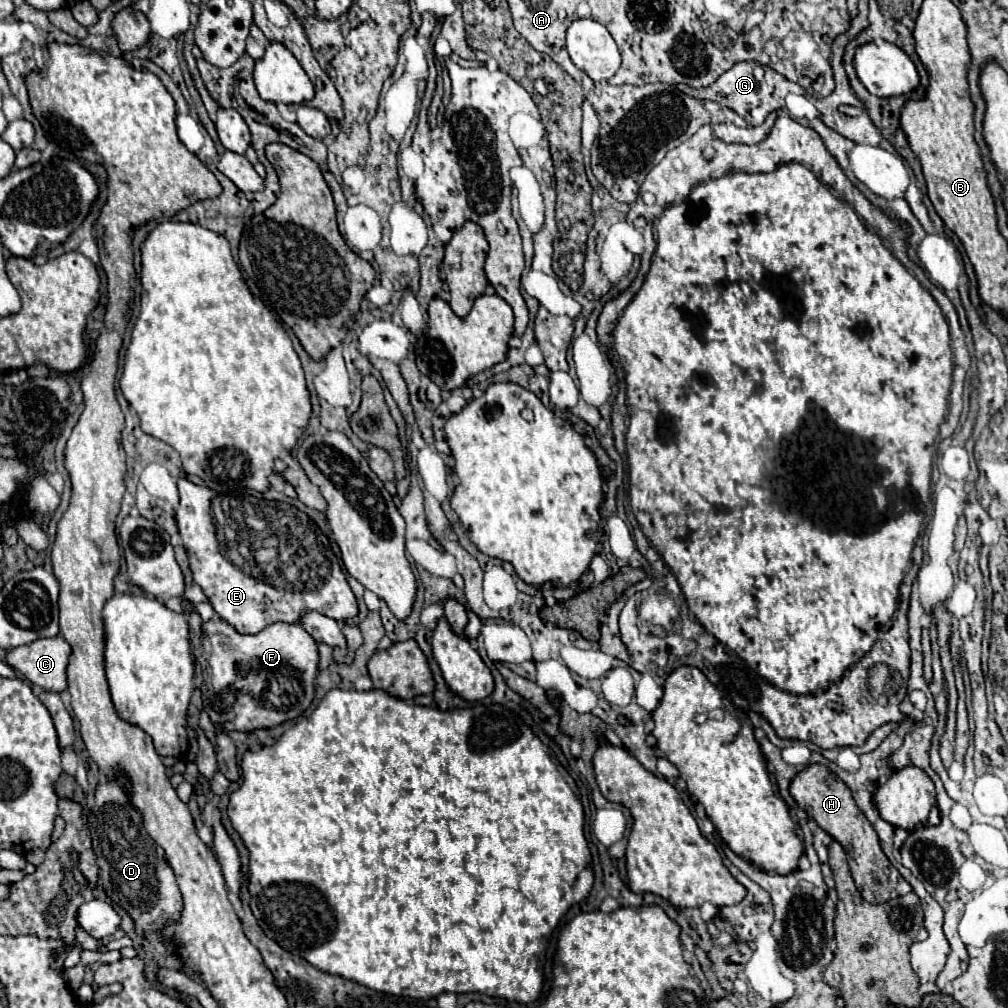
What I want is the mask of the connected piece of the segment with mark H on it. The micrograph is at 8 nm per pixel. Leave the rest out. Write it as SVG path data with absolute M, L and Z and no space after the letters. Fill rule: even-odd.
M809 764L805 770L801 770L791 782L791 796L807 812L809 818L817 820L817 824L825 832L829 832L835 840L843 844L843 848L847 850L847 860L849 860L853 880L863 900L871 904L881 904L881 902L887 902L891 898L911 892L911 884L899 874L895 866L891 866L891 862L883 854L879 836L875 834L875 828L871 826L871 822L855 804L849 786L843 780L839 780L827 766Z

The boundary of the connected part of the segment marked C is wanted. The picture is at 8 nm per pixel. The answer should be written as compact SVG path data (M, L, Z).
M63 636L39 638L27 646L9 650L7 664L43 690L63 692L67 690L69 656L71 646Z

